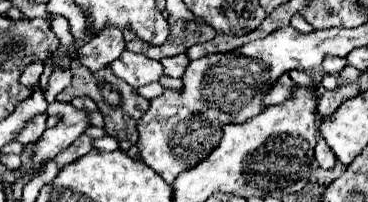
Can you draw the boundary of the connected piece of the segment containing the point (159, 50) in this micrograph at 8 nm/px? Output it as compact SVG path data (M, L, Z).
M168 18L168 24L170 24L170 36L162 46L146 48L146 44L142 40L132 40L126 44L126 48L130 52L138 52L148 58L162 60L162 58L184 54L184 52L188 52L190 46L200 44L200 42L208 42L216 36L216 32L212 28L206 28L206 24L200 24L196 20Z

